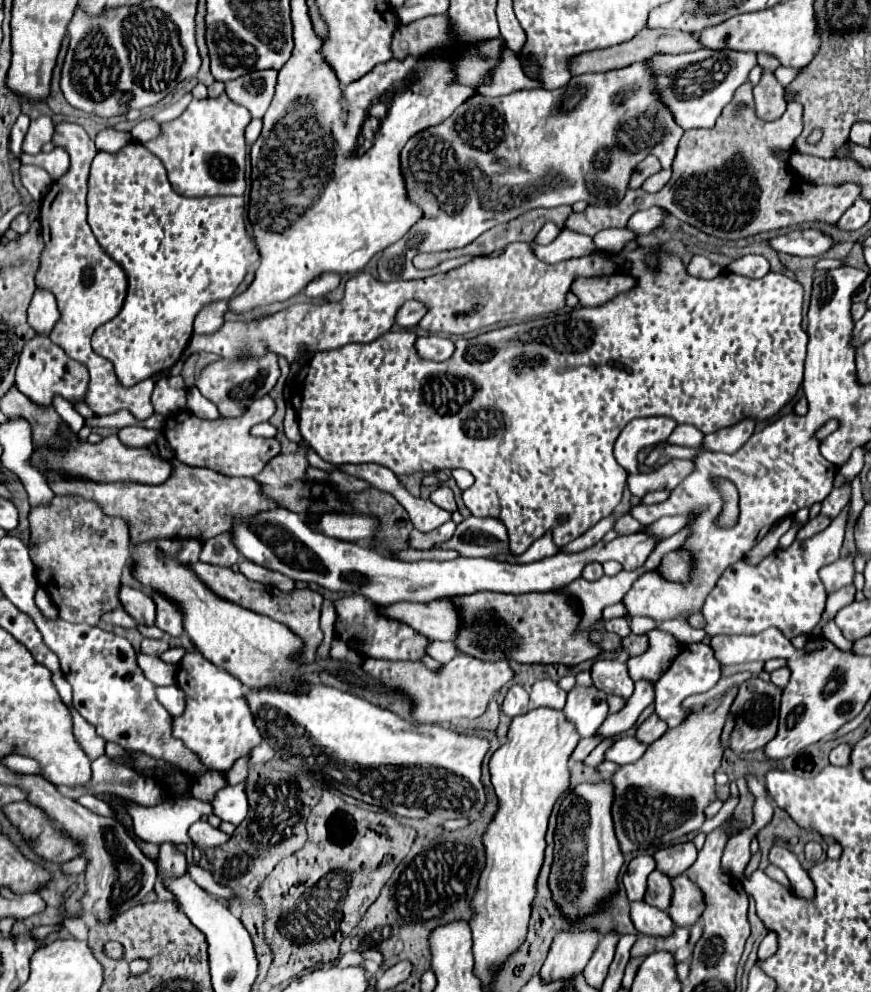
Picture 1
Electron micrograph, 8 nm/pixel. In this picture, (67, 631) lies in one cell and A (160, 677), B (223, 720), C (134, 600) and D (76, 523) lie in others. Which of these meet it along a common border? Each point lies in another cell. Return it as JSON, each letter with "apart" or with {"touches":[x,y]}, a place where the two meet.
{"A":{"touches":[142,672]},"B":{"touches":[185,745]},"C":"apart","D":{"touches":[78,623]}}

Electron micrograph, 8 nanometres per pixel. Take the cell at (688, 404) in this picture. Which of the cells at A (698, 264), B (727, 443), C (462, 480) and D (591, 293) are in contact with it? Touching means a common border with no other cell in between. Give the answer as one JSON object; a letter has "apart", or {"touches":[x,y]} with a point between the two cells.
{"A":{"touches":[703,278]},"B":{"touches":[733,424]},"C":{"touches":[470,473]},"D":{"touches":[618,294]}}

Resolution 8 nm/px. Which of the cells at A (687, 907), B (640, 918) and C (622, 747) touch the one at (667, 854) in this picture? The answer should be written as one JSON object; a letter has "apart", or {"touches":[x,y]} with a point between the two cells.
{"A":{"touches":[679,874]},"B":"apart","C":"apart"}

